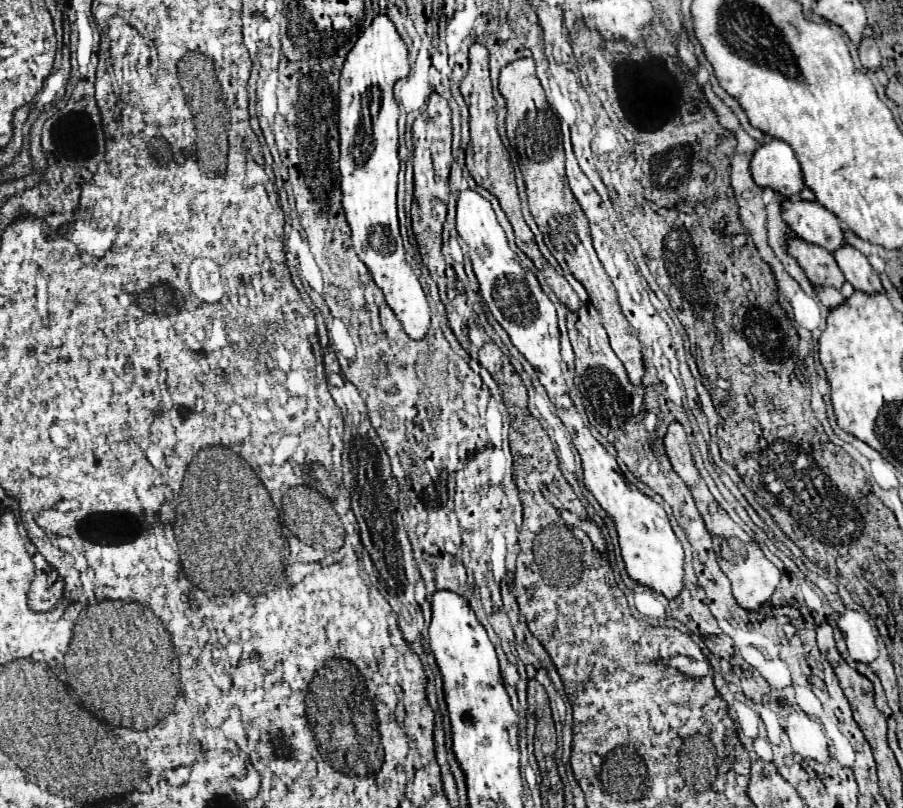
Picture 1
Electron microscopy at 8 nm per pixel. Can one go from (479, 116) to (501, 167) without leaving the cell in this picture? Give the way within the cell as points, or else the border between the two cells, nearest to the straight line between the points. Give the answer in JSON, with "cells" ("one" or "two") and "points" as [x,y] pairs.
{"cells":"one","points":[[493,151]]}

